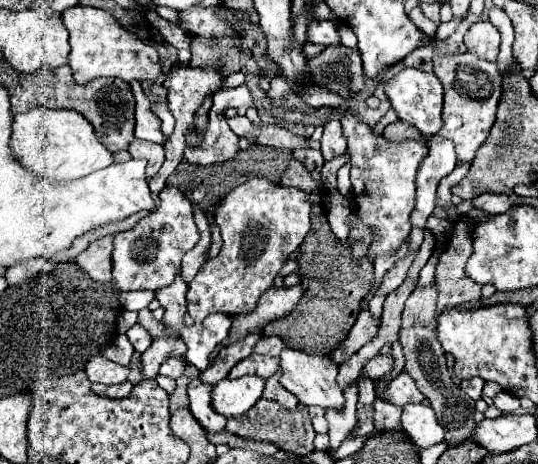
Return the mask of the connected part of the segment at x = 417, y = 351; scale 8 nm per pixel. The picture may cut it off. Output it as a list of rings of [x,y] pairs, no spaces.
[[[433,285],[425,289],[415,289],[403,309],[403,327],[401,327],[399,339],[401,339],[403,353],[405,353],[405,371],[417,381],[417,387],[421,389],[421,393],[429,399],[431,407],[435,409],[437,419],[441,427],[445,429],[445,441],[449,445],[459,445],[465,439],[469,439],[477,427],[473,421],[475,401],[469,399],[459,389],[459,385],[453,381],[449,373],[445,351],[435,333],[435,321],[437,321],[435,305],[437,305],[437,289],[433,289]]]

